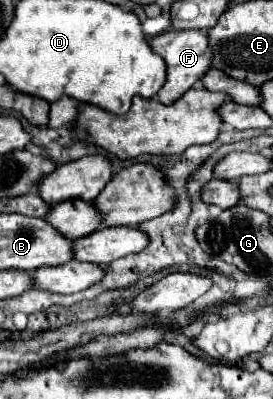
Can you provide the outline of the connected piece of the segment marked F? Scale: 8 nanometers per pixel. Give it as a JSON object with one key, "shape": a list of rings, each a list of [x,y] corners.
{"shape":[[[168,29],[168,31],[152,37],[150,45],[158,55],[164,57],[164,61],[168,65],[166,85],[158,93],[158,101],[164,105],[172,105],[176,99],[180,99],[212,67],[212,47],[208,47],[208,33],[206,31],[200,31],[200,29],[188,29],[188,31]]]}

